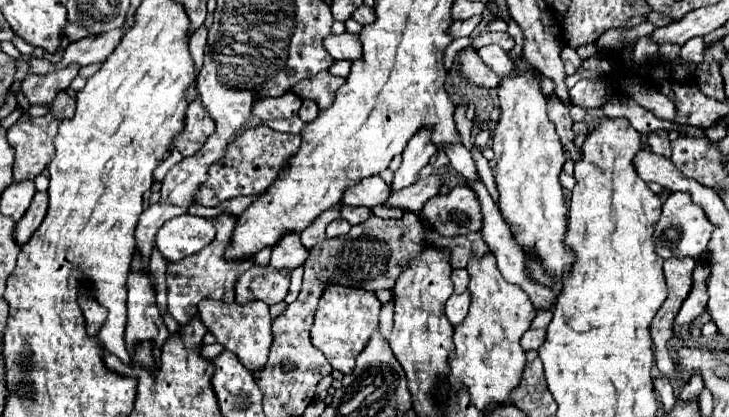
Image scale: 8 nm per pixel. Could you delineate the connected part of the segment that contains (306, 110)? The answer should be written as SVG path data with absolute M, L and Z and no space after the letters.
M303 100L301 110L299 110L299 118L303 122L313 122L313 118L317 118L317 112L319 112L319 108L313 100Z

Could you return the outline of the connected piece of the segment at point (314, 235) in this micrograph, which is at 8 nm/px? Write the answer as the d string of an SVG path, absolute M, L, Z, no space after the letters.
M341 204L325 210L325 212L313 222L313 226L307 228L307 230L301 234L301 242L303 242L303 246L305 246L307 250L311 250L315 244L319 244L319 242L325 240L325 228L327 228L327 224L329 224L331 220L341 218L339 210L341 210Z

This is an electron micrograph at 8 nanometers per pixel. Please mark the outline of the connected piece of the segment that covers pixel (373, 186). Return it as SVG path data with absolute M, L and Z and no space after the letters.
M369 176L369 178L363 178L355 188L343 194L343 204L375 208L383 204L389 198L389 194L391 194L391 188L383 182L381 176Z

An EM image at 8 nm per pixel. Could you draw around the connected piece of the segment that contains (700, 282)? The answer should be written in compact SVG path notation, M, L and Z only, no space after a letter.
M699 262L693 272L693 290L687 296L687 300L683 302L683 306L675 318L675 324L679 324L679 326L691 324L697 316L703 314L703 310L707 306L707 288L705 288L707 276L709 276L709 268L703 262Z

